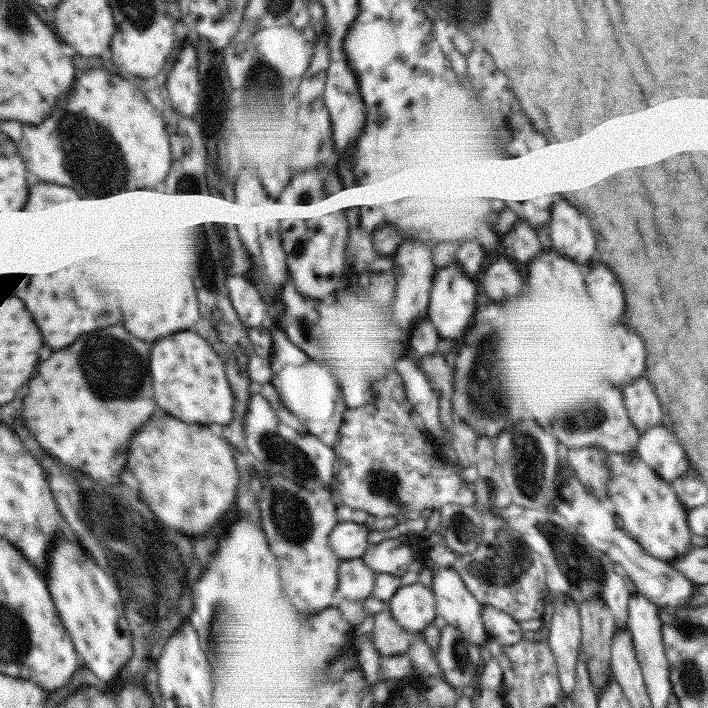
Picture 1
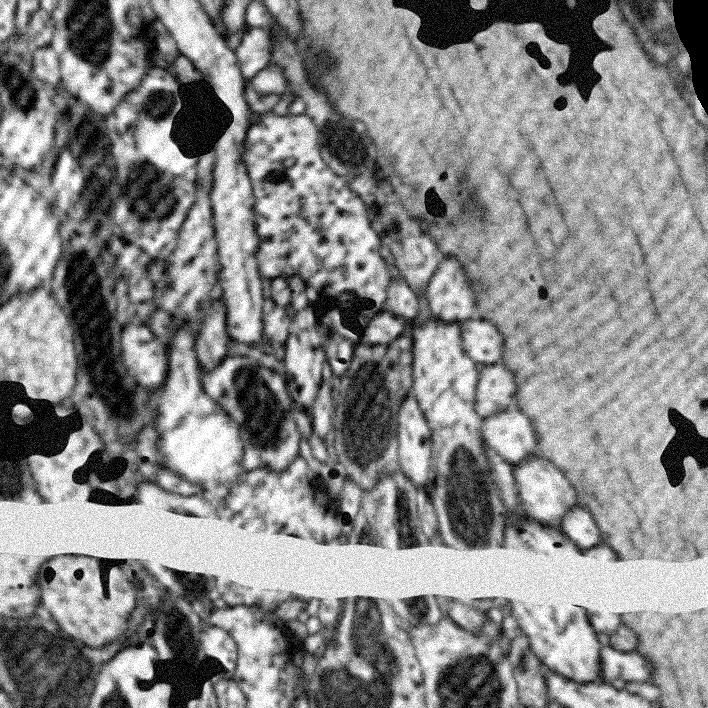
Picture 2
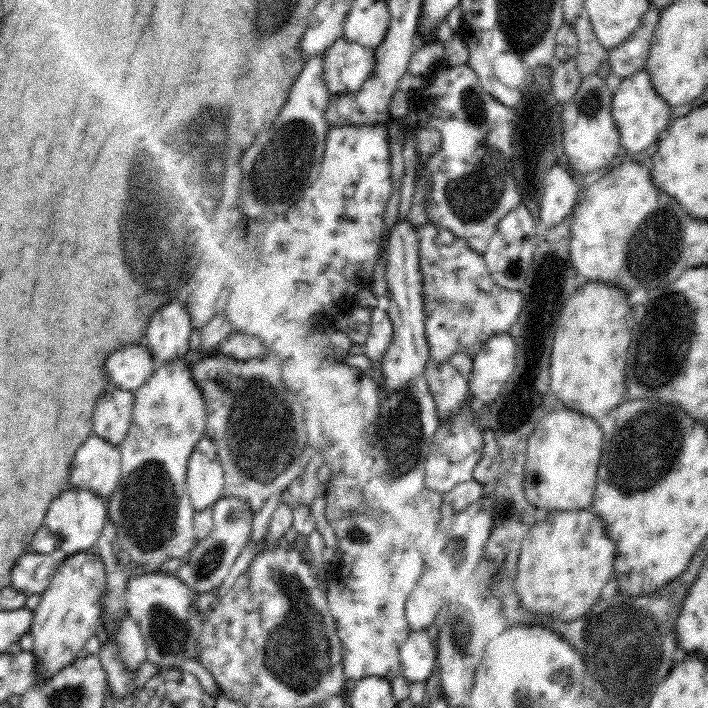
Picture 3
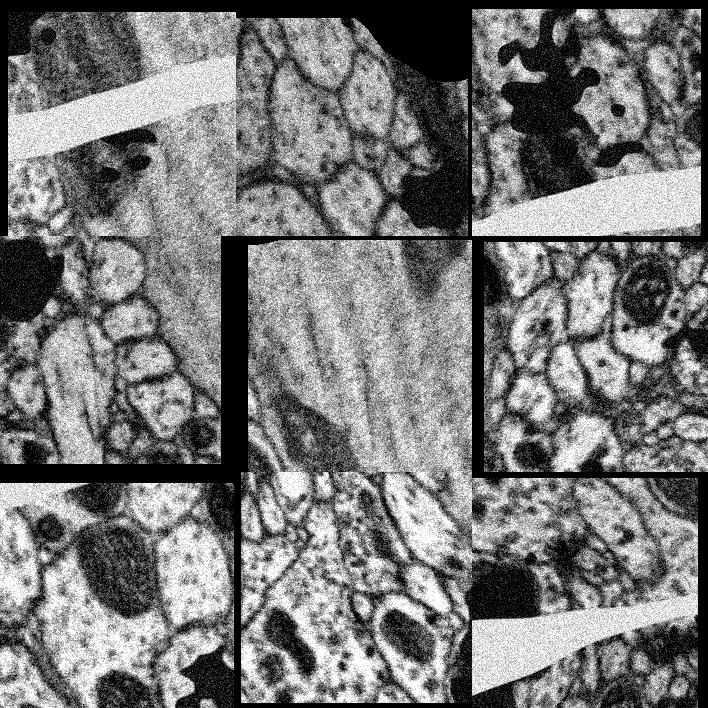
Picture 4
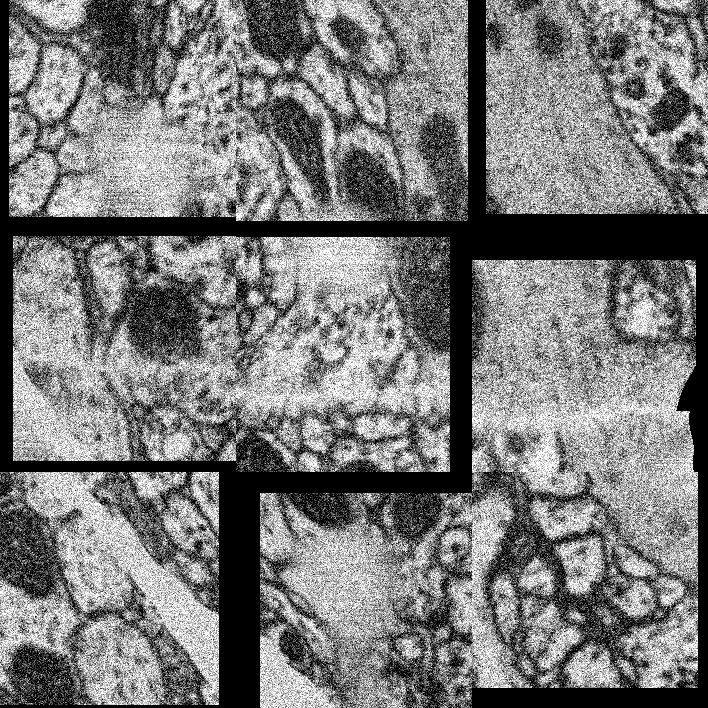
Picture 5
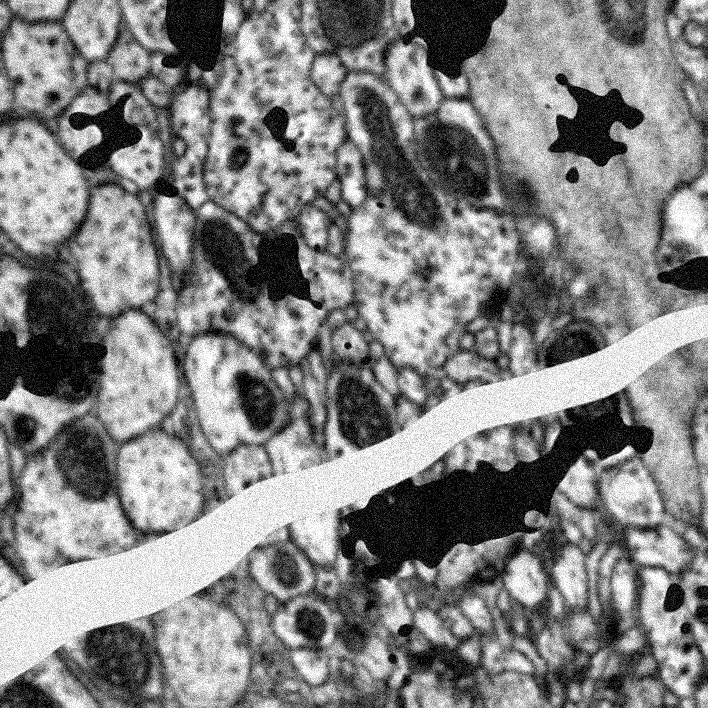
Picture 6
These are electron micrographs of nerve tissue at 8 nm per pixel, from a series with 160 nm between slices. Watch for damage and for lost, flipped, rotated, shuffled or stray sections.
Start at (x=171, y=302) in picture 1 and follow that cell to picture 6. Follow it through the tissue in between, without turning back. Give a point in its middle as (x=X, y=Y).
(x=140, y=381)

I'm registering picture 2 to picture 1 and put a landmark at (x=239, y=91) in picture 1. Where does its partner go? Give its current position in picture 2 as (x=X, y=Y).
(x=121, y=172)

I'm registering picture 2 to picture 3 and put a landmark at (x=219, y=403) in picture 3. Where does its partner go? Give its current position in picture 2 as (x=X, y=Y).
(x=400, y=386)

